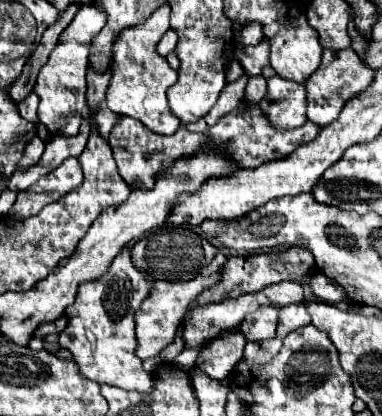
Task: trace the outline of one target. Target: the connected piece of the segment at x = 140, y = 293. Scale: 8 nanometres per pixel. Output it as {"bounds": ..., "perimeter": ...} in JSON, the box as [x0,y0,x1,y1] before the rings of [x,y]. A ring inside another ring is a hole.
{"bounds":[60,248,154,392],"perimeter":[[[124,248],[114,258],[108,274],[96,282],[86,282],[80,286],[72,310],[66,310],[68,326],[60,332],[60,346],[74,356],[74,362],[86,378],[98,384],[118,386],[122,390],[152,392],[154,378],[142,368],[142,360],[134,354],[134,312],[148,296],[152,284],[154,282],[148,274],[140,274],[140,270],[132,266],[130,250]]]}

